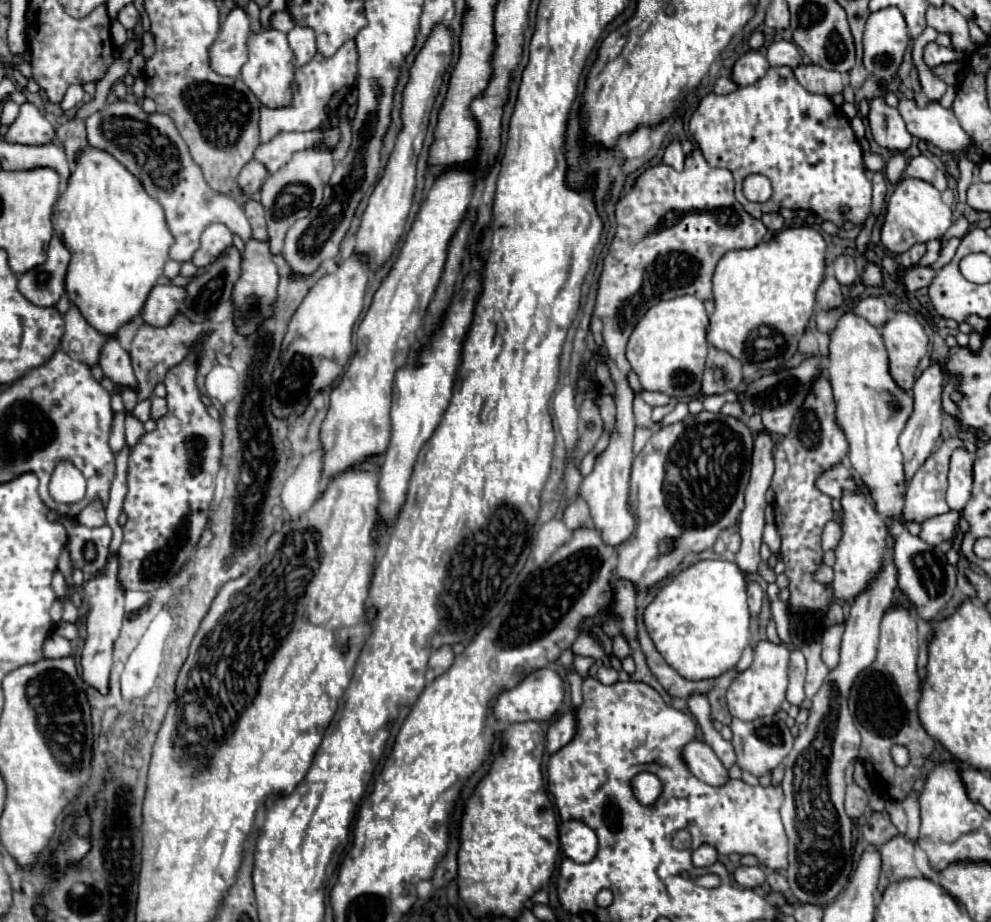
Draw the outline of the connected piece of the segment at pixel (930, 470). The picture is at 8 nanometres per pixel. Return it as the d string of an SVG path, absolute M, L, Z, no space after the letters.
M949 438L943 440L941 446L925 460L925 464L915 472L915 476L907 482L907 494L905 494L905 508L903 508L903 518L907 522L925 522L937 514L943 514L945 510L949 510L947 502L945 502L945 490L947 490L947 472L949 472L949 458L951 452L959 446L963 446L965 442L969 442L967 438Z

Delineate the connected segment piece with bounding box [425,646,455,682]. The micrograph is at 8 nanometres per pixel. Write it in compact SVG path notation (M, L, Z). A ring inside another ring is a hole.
M443 646L441 650L433 652L431 658L429 658L429 668L427 668L427 674L425 674L425 680L427 682L433 682L437 676L441 676L445 670L449 670L449 666L453 664L453 652L449 646Z

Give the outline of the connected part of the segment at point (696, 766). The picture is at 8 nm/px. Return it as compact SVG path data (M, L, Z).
M689 742L683 748L683 760L687 762L689 770L705 784L711 786L723 786L729 782L727 770L721 764L721 760L715 756L715 752L711 750L711 746L707 746L705 742Z

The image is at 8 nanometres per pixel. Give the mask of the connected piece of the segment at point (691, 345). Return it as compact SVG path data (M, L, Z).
M679 296L651 306L635 326L627 344L627 360L639 376L643 390L663 392L679 402L687 402L687 398L697 396L701 392L701 376L709 346L707 326L709 318L699 298Z

